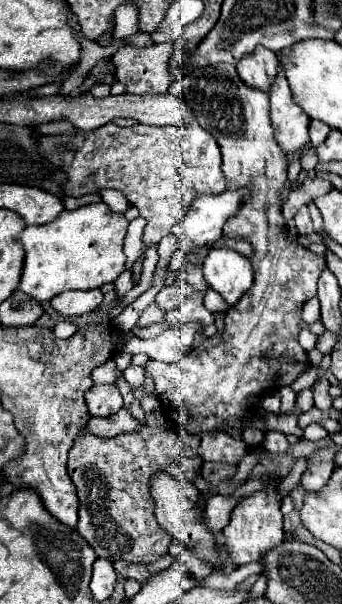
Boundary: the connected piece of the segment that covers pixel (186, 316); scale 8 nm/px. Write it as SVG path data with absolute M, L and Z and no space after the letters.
M197 295L193 299L187 299L183 305L179 305L177 309L169 311L167 317L173 317L173 321L181 321L181 323L189 323L189 321L199 321L203 327L213 325L215 317L211 311L207 311L203 307L203 295Z

